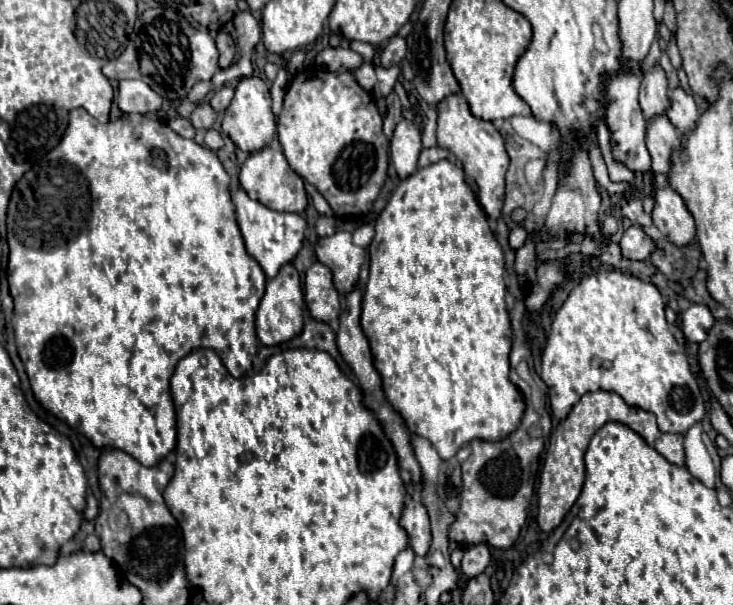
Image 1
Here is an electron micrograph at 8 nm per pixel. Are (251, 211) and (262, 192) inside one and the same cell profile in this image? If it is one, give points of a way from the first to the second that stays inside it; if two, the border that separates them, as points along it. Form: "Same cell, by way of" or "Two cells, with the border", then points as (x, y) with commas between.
Two cells, with the border (241, 187), (252, 200), (261, 202), (264, 206), (276, 212), (304, 214)

